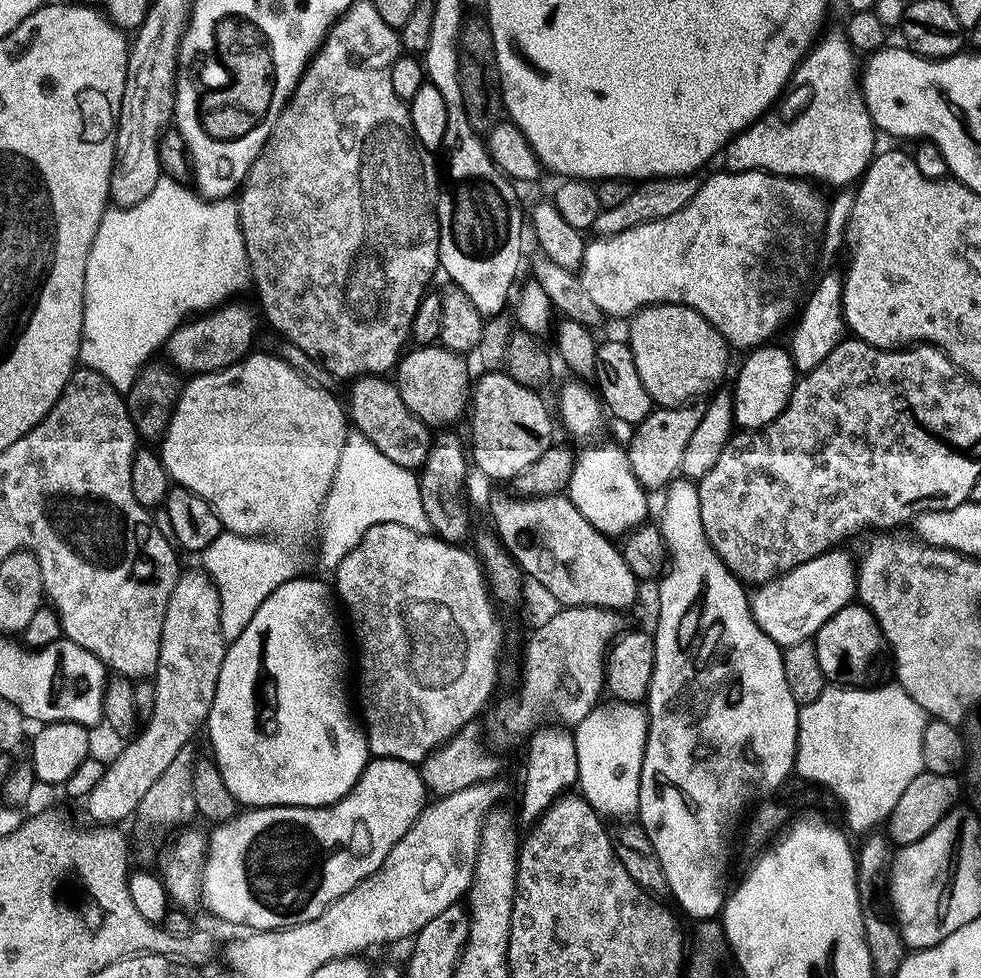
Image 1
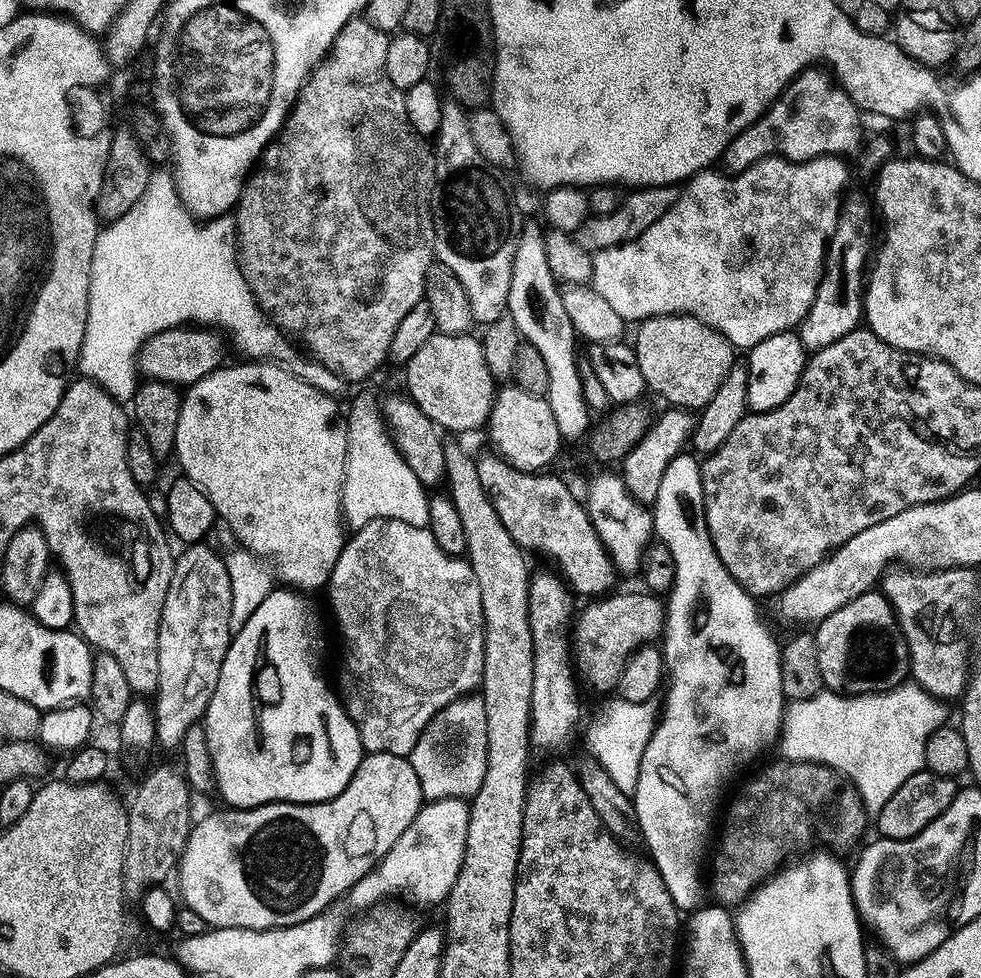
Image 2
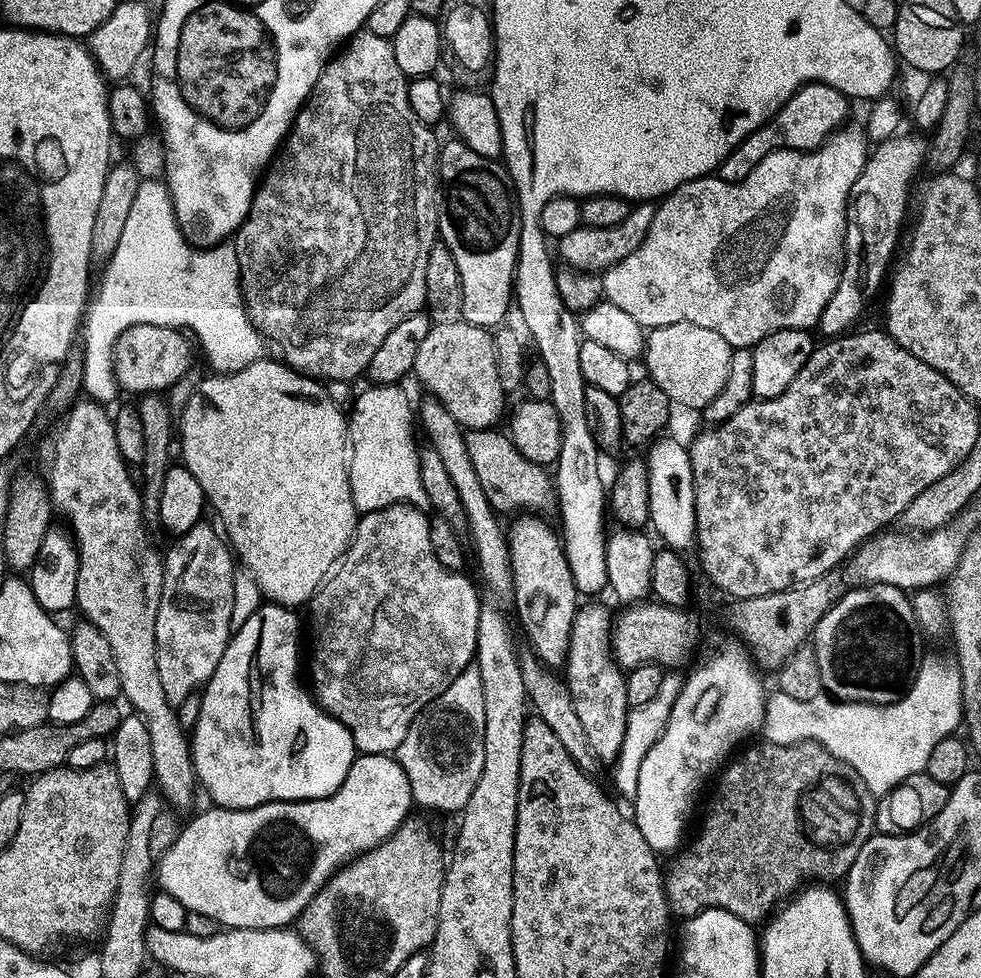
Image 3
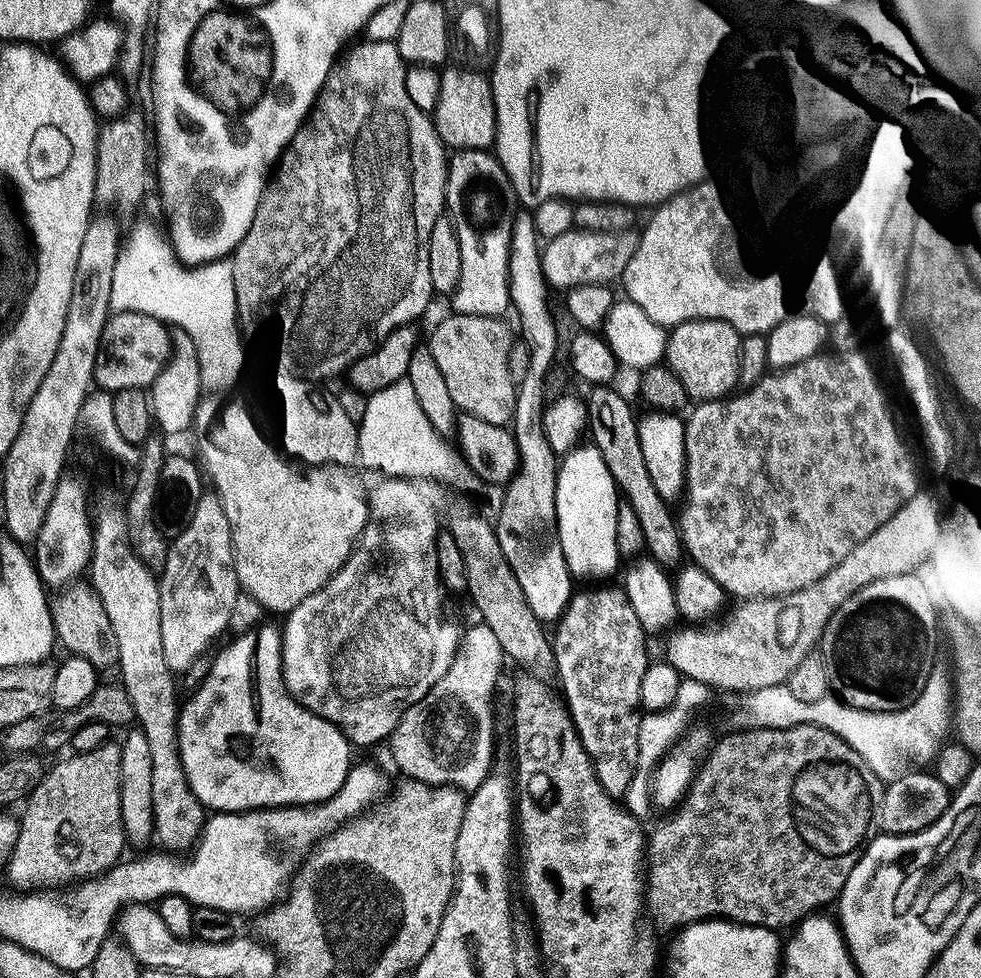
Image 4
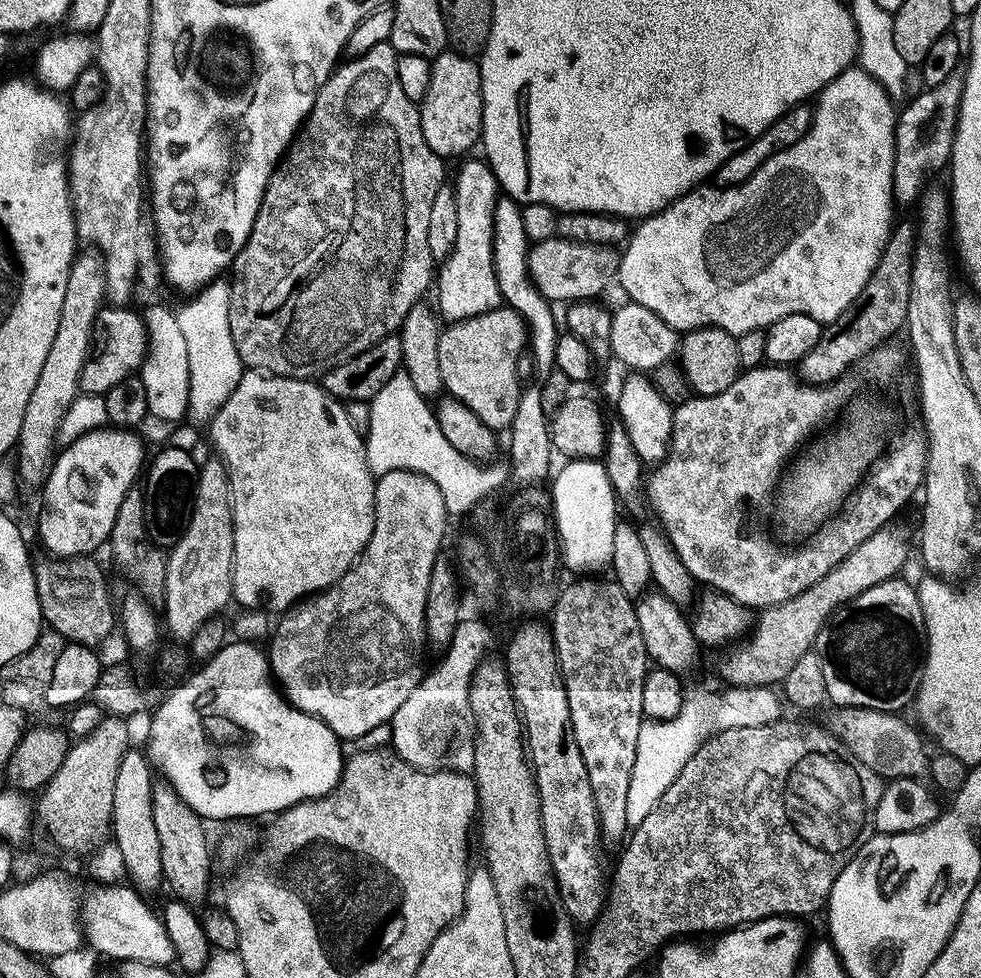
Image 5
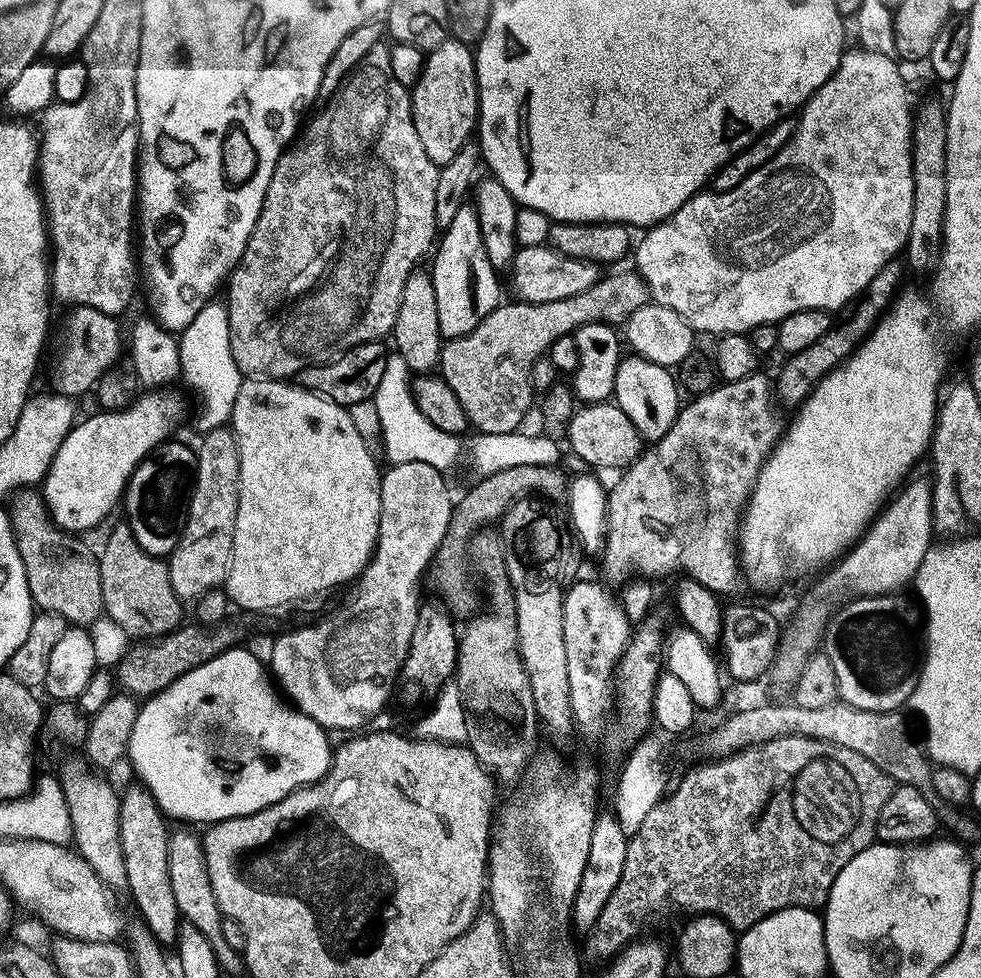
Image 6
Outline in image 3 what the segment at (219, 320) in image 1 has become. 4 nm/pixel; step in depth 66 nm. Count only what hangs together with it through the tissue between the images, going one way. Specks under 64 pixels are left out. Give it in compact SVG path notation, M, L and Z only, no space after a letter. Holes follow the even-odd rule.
M136 324L133 328L127 328L116 340L116 351L112 358L116 381L120 383L121 389L125 393L160 394L172 388L193 371L193 345L190 340L188 345L187 339L189 340L189 337L178 328L149 324Z

